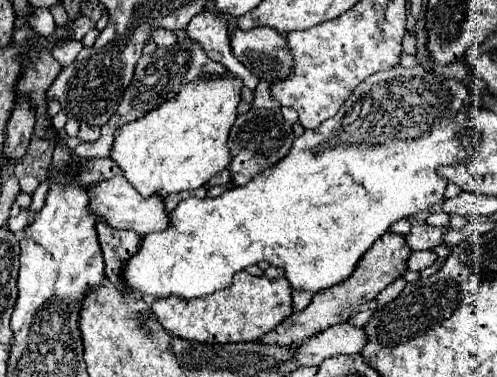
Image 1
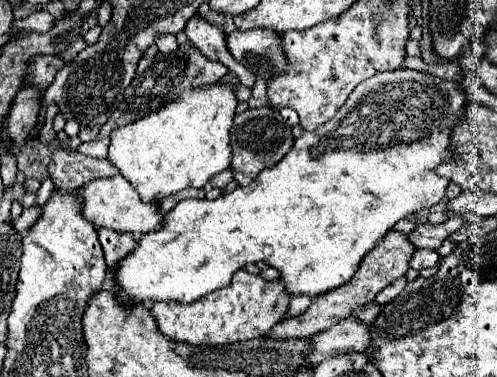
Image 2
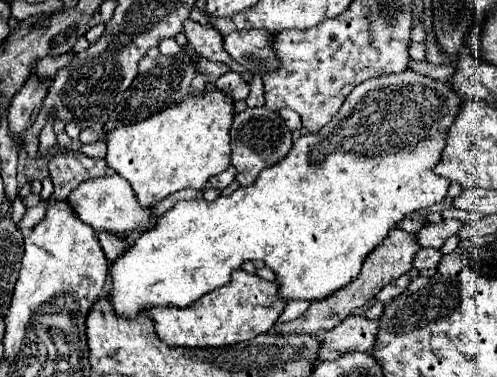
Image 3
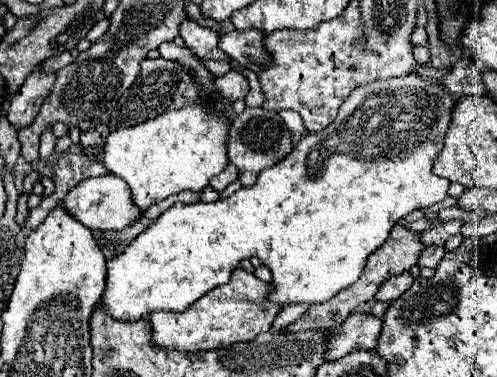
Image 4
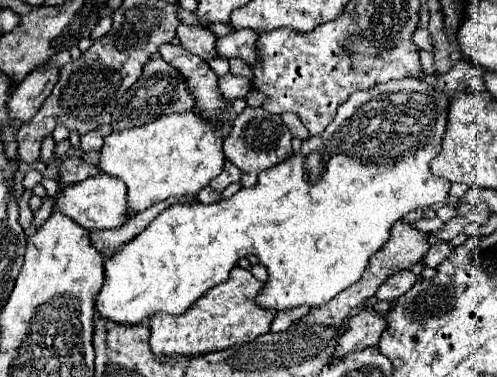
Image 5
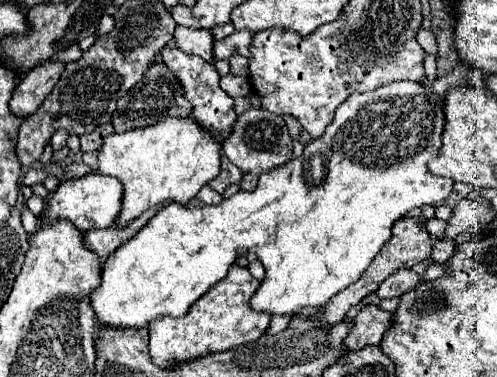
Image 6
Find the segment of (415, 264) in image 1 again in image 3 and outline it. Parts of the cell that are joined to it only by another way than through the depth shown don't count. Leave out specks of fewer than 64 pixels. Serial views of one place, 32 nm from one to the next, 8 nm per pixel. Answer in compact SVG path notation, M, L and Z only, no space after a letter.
M420 248L414 256L414 262L412 266L416 270L422 270L422 268L436 268L438 262L440 262L440 250L434 250L434 248Z

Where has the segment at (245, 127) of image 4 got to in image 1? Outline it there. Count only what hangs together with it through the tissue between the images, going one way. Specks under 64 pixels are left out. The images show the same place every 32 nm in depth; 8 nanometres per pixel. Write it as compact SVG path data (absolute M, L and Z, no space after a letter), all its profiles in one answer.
M250 110L248 114L240 114L230 130L228 148L232 160L228 164L228 172L232 174L232 182L236 186L244 186L250 178L260 174L262 170L280 162L292 148L294 130L276 110Z

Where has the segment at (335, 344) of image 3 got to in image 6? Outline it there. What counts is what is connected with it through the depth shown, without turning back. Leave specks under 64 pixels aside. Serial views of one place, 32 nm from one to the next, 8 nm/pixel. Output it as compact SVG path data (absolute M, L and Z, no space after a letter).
M364 306L352 318L352 328L342 342L344 352L378 346L384 332L388 330L388 324L392 324L392 312L384 312L378 306Z

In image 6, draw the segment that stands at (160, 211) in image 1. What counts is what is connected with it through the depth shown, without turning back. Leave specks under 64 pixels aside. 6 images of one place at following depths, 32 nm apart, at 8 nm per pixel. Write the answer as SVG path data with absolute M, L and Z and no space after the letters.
M88 174L84 178L66 180L56 188L54 194L48 196L48 210L42 218L42 226L56 218L68 218L72 224L78 224L80 230L112 228L122 210L122 196L124 196L124 186L120 180L112 176Z

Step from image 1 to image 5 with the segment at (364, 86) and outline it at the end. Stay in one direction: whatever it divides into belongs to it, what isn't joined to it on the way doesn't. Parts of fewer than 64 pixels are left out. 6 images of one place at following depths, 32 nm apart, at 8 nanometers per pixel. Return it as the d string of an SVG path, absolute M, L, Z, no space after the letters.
M402 78L402 80L390 80L384 84L376 84L372 88L366 90L356 90L350 94L350 98L338 108L338 114L334 118L332 124L328 124L328 128L324 132L320 132L320 136L310 136L302 142L300 152L292 154L288 160L276 164L274 168L268 168L264 172L260 172L258 176L258 184L254 188L242 188L238 190L234 196L230 196L228 200L220 200L214 204L174 204L170 208L166 208L156 220L150 222L150 226L140 232L130 244L122 246L112 258L106 260L106 276L104 276L104 286L96 298L96 310L100 316L114 320L118 324L142 324L146 322L150 316L154 316L156 312L164 312L164 314L184 314L184 310L188 310L198 298L204 296L204 292L208 292L210 288L214 288L220 282L226 282L230 276L230 270L238 264L240 258L248 258L250 254L258 256L258 260L266 266L268 270L268 282L266 288L260 291L256 297L256 303L262 308L276 308L278 312L294 308L294 306L320 306L326 304L328 300L332 300L338 292L346 290L348 286L352 286L356 280L360 280L364 268L368 266L368 260L372 258L372 254L376 254L380 250L380 246L390 238L390 228L394 226L394 222L402 220L408 212L416 210L416 208L428 208L436 202L444 202L449 196L452 183L440 176L434 176L430 172L430 162L438 156L438 152L442 150L442 138L444 138L444 130L446 130L446 122L448 122L448 106L450 106L450 96L436 90L436 86L432 86L426 80L420 78Z

